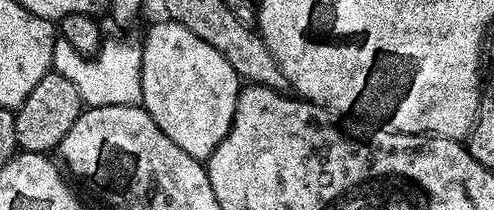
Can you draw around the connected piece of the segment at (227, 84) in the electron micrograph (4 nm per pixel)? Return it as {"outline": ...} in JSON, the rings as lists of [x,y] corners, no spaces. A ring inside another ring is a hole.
{"outline":[[[173,21],[166,23],[154,23],[146,31],[146,37],[142,42],[142,79],[143,95],[141,106],[146,108],[146,112],[160,125],[184,153],[188,153],[194,159],[203,161],[210,158],[211,153],[220,145],[228,133],[232,123],[232,117],[236,113],[236,101],[240,90],[240,80],[232,65],[224,61],[208,41],[200,41],[192,29],[184,29],[184,25]]]}

